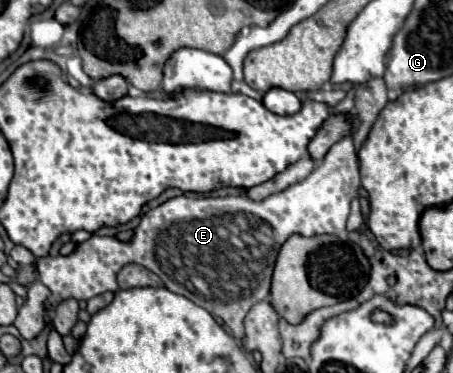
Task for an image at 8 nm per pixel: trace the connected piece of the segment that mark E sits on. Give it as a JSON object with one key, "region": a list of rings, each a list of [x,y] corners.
{"region":[[[343,137],[329,149],[329,153],[323,157],[323,163],[319,163],[307,179],[287,187],[285,191],[273,193],[263,201],[253,201],[249,197],[201,197],[201,199],[189,199],[183,195],[173,197],[143,215],[131,241],[91,235],[87,241],[79,243],[71,255],[34,258],[33,261],[37,264],[41,283],[51,291],[53,307],[57,307],[65,299],[89,301],[91,297],[101,295],[105,291],[115,293],[119,289],[117,274],[121,271],[121,267],[137,263],[159,275],[159,279],[169,291],[183,295],[195,305],[207,309],[211,315],[221,317],[225,325],[233,331],[235,339],[243,339],[243,319],[255,303],[265,301],[269,297],[271,271],[275,265],[277,251],[285,243],[285,239],[293,233],[299,233],[303,237],[313,237],[323,233],[341,235],[345,231],[345,223],[349,217],[349,203],[353,197],[357,197],[357,189],[359,189],[357,153],[351,137]]]}

